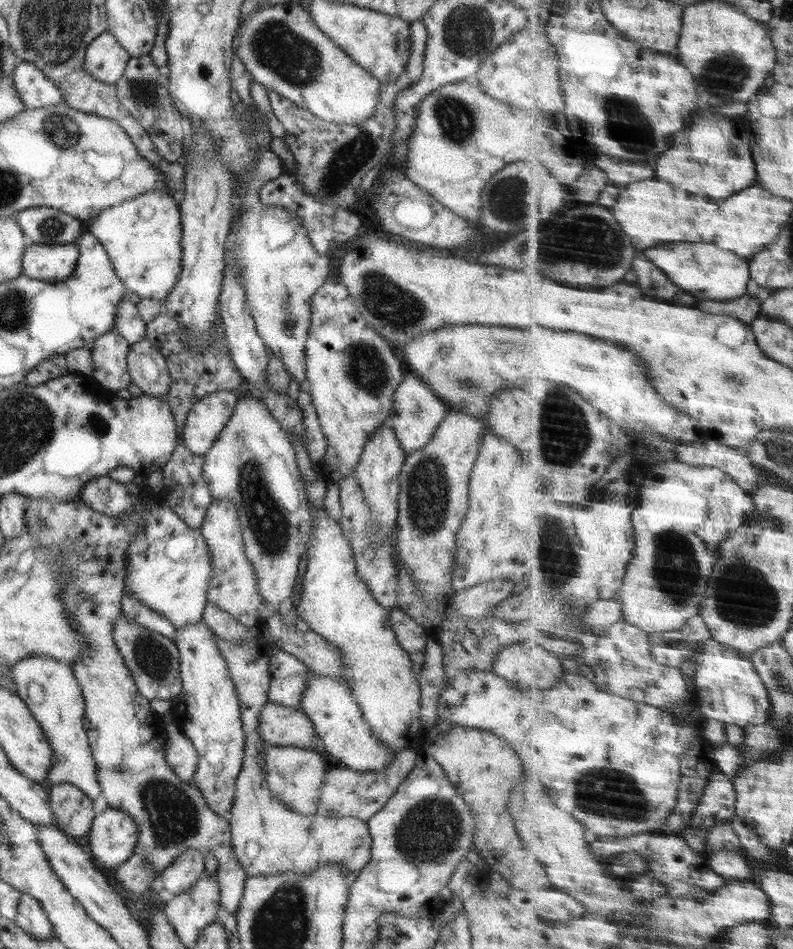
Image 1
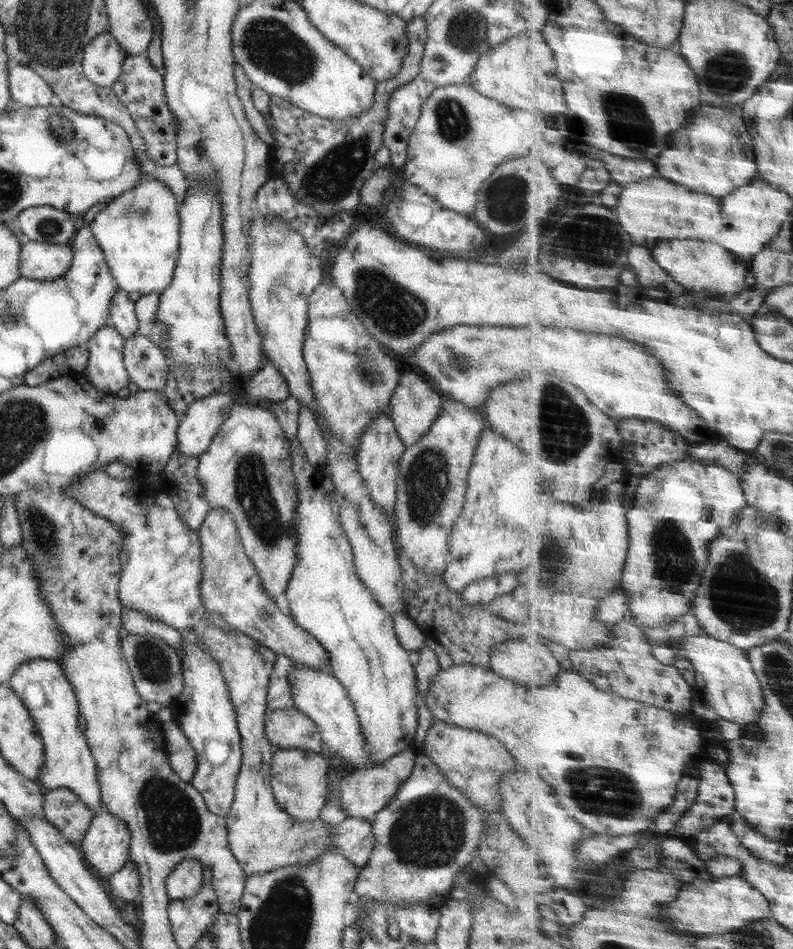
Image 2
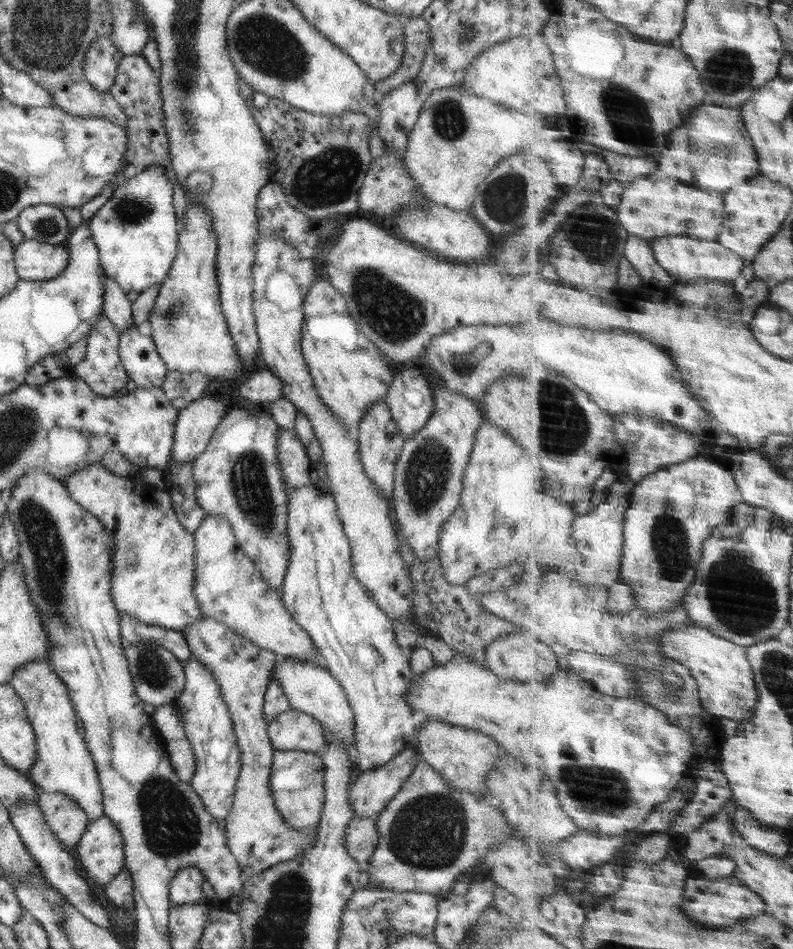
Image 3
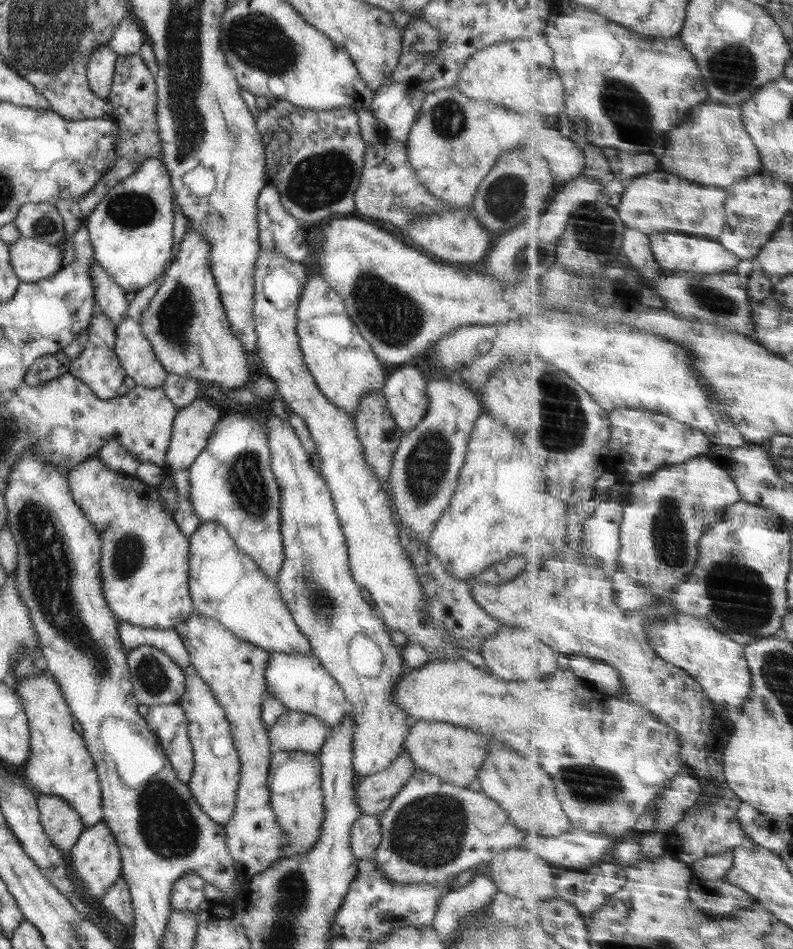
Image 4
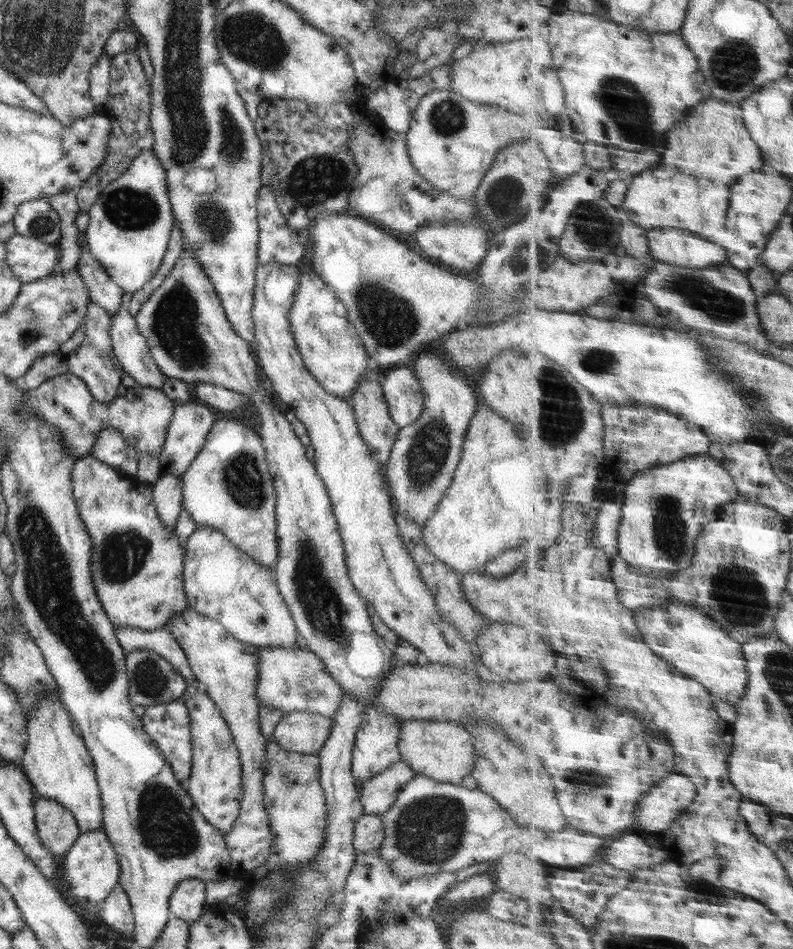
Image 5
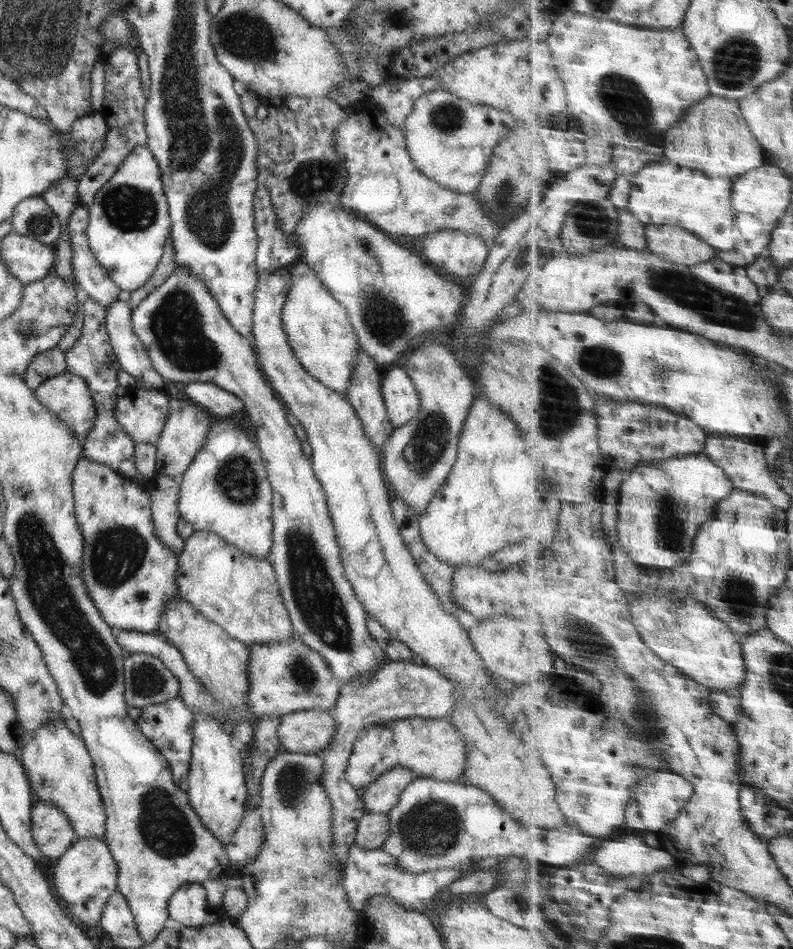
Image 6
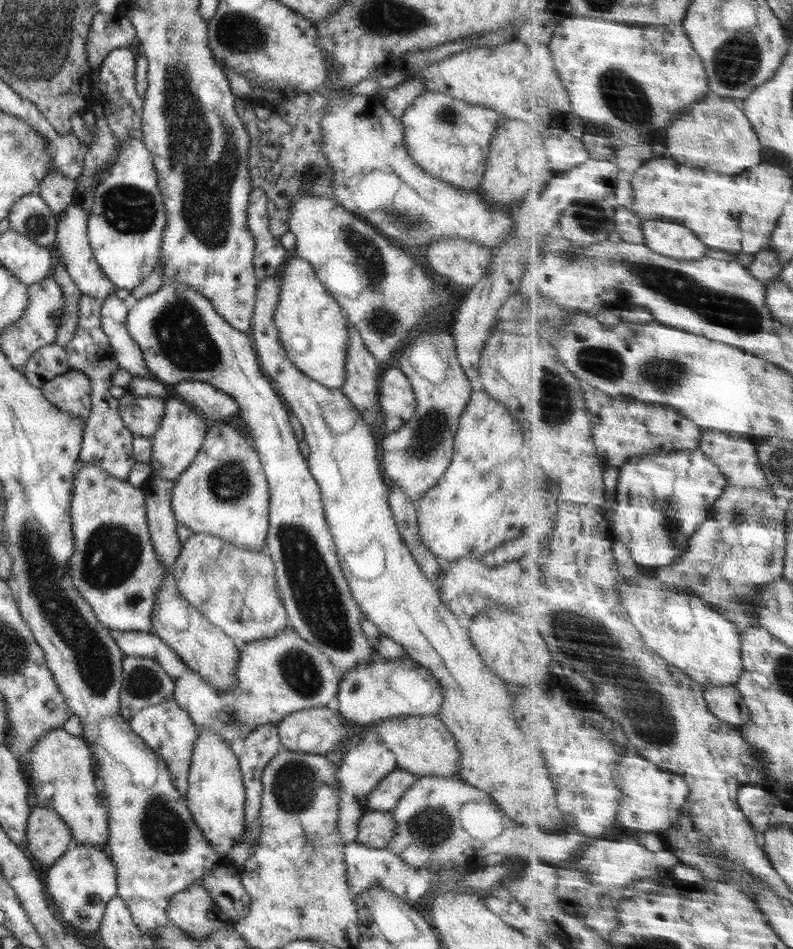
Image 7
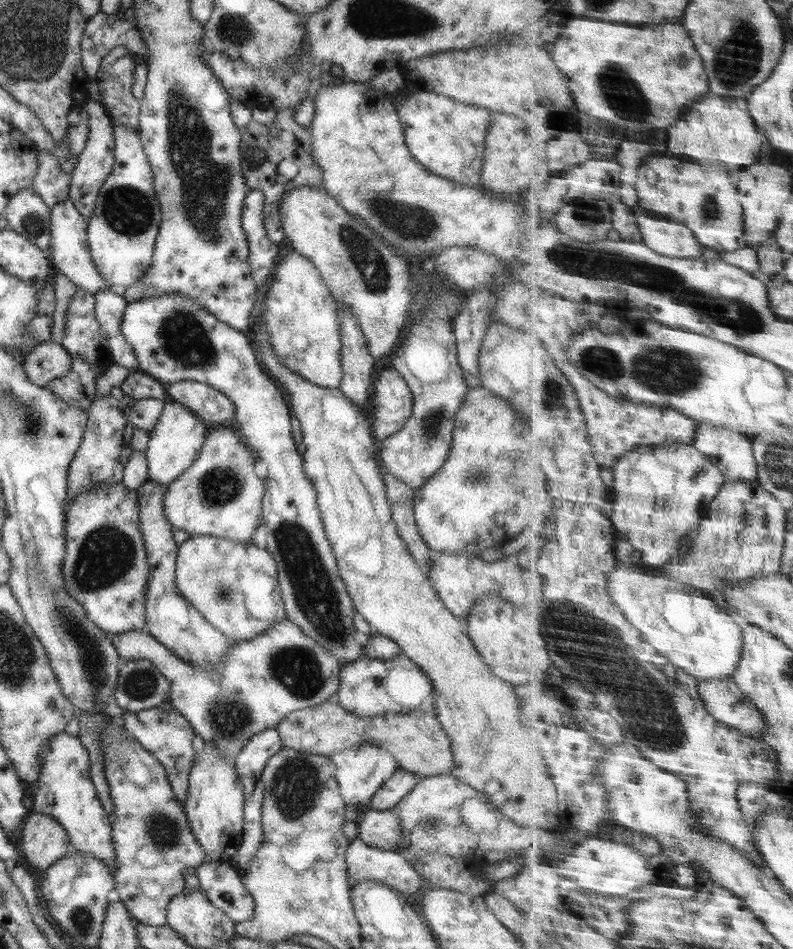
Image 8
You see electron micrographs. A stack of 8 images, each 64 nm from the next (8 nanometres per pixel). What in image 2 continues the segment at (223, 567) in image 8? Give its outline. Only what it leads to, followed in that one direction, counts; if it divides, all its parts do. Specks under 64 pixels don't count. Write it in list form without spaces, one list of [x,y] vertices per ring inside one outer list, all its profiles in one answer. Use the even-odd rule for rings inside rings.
[[[222,508],[208,509],[196,533],[201,544],[201,578],[198,593],[204,610],[216,612],[230,628],[234,628],[235,632],[244,634],[250,639],[263,644],[265,648],[272,650],[276,655],[282,654],[289,657],[296,664],[307,665],[317,672],[330,672],[328,654],[322,649],[317,639],[305,632],[300,626],[297,626],[287,612],[284,611],[282,603],[276,603],[277,600],[273,600],[264,591],[254,566],[243,553],[232,516]]]

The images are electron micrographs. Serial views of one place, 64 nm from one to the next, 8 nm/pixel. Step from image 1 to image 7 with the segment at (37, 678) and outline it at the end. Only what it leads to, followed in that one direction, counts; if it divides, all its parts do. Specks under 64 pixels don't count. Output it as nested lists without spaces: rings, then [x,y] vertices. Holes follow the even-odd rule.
[[[62,728],[42,734],[28,752],[27,770],[28,784],[36,794],[34,806],[52,808],[67,825],[75,844],[102,848],[108,853],[108,808],[101,799],[85,740],[70,735]]]

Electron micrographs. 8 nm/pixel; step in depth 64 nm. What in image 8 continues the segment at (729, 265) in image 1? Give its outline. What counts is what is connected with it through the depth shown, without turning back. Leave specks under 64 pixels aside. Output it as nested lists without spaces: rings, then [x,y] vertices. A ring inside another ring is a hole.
[[[637,208],[637,221],[644,243],[659,254],[673,258],[701,257],[705,246],[685,223],[649,214]]]

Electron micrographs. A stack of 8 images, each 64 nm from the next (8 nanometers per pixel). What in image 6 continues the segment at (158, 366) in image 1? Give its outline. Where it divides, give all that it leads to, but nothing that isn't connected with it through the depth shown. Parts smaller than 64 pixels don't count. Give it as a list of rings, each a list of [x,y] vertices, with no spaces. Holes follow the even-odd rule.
[[[115,299],[106,306],[104,327],[120,369],[135,381],[161,390],[165,382],[161,375],[153,370],[144,346],[131,330],[130,309],[125,302]]]

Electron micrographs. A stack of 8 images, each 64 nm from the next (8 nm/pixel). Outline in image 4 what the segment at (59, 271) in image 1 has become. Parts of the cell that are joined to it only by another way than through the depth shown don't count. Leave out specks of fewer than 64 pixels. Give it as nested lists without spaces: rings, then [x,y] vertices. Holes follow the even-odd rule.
[[[21,236],[7,245],[9,264],[21,282],[47,278],[62,267],[63,251],[60,245]]]

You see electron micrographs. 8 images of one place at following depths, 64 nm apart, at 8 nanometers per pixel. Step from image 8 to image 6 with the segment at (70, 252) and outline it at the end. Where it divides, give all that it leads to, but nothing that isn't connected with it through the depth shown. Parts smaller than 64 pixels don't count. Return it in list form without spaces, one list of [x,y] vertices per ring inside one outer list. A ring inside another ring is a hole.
[[[79,205],[67,219],[72,280],[87,294],[89,299],[106,308],[117,298],[120,289],[111,282],[105,274],[105,269],[93,258],[93,253],[88,247],[86,237],[88,218],[86,208]]]

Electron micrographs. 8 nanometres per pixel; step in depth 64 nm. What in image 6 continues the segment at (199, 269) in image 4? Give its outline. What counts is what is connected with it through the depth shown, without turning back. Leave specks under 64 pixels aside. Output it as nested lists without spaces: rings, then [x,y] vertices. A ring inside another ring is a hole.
[[[185,264],[177,265],[173,272],[170,274],[165,281],[155,287],[152,292],[149,292],[145,298],[143,298],[135,307],[130,309],[130,327],[131,330],[137,335],[138,340],[144,346],[147,358],[151,361],[153,370],[157,374],[161,375],[162,380],[165,382],[206,382],[218,386],[233,394],[237,397],[238,400],[242,402],[242,408],[245,410],[249,422],[255,425],[253,426],[253,432],[255,432],[255,445],[259,449],[261,454],[261,461],[263,463],[265,472],[267,474],[267,481],[269,482],[269,487],[271,488],[271,520],[272,520],[272,529],[271,529],[271,554],[270,554],[270,564],[274,568],[274,575],[276,578],[276,583],[278,584],[278,589],[280,592],[280,597],[284,607],[286,608],[292,629],[294,630],[293,635],[297,637],[302,643],[305,643],[305,646],[308,646],[311,650],[318,652],[326,662],[326,666],[329,667],[329,670],[332,670],[332,673],[335,677],[339,678],[343,683],[350,683],[359,677],[362,677],[361,674],[358,674],[358,670],[355,670],[353,666],[353,656],[357,652],[357,646],[367,646],[373,654],[373,660],[375,660],[374,670],[385,662],[388,662],[385,657],[385,653],[381,650],[381,646],[377,646],[375,641],[367,633],[365,626],[365,617],[366,612],[363,610],[361,603],[355,598],[353,589],[347,579],[344,577],[343,567],[341,561],[339,561],[339,546],[336,541],[335,533],[333,532],[332,522],[329,518],[329,513],[327,512],[326,498],[323,495],[323,490],[311,468],[310,460],[304,458],[301,452],[301,444],[297,441],[294,431],[291,429],[291,426],[286,422],[285,408],[282,406],[281,402],[278,400],[277,396],[272,391],[270,385],[266,382],[263,377],[260,368],[258,367],[258,362],[256,361],[256,355],[254,349],[252,348],[251,342],[246,341],[243,336],[241,336],[228,322],[227,319],[221,314],[219,310],[217,301],[212,297],[212,294],[206,289],[206,286],[202,283],[202,280],[195,278]],[[374,722],[357,733],[344,770],[345,780],[359,793],[380,774],[397,765],[387,725]]]

